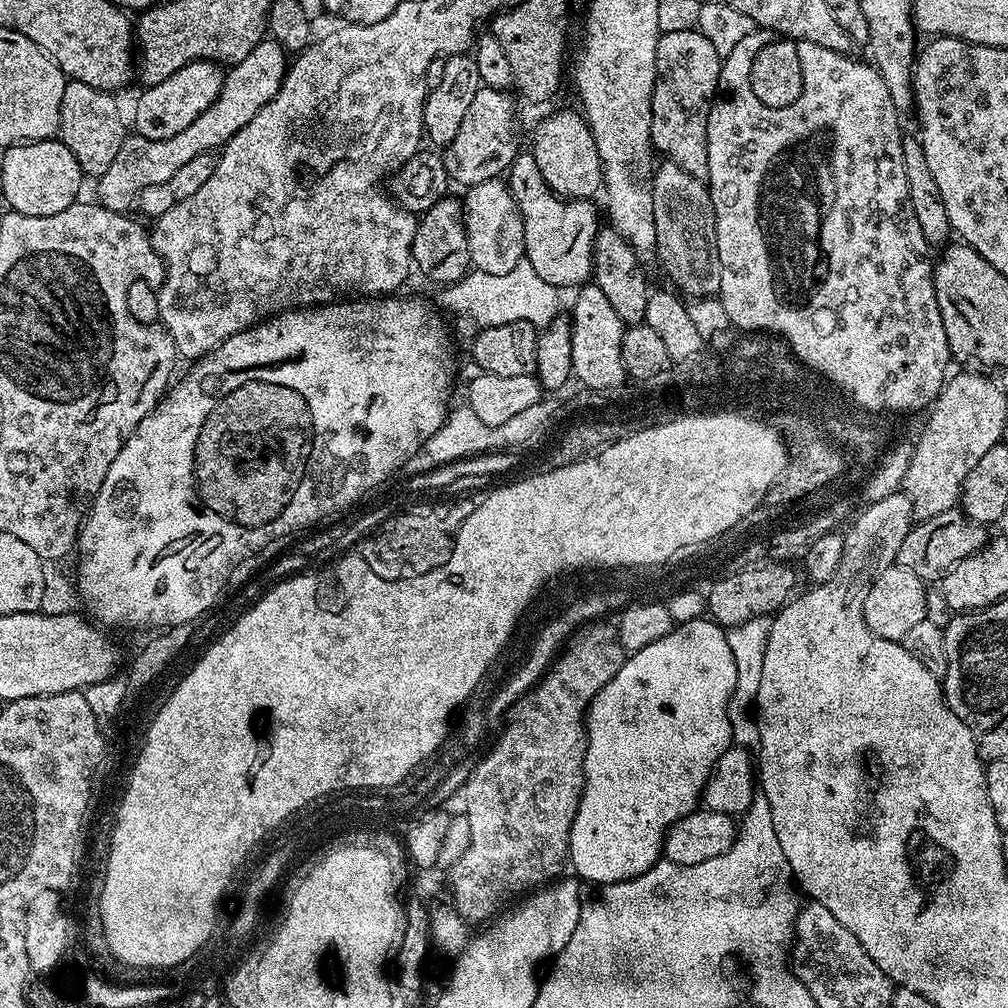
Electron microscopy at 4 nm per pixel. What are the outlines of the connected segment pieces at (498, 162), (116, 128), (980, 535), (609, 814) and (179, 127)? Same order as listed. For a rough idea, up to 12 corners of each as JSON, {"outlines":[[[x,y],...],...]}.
{"outlines":[[[481,87],[443,149],[449,181],[503,177],[516,112],[507,91]],[[65,83],[58,138],[85,177],[110,170],[126,129],[113,93]],[[960,510],[913,523],[896,564],[939,581],[990,539]],[[711,618],[631,653],[586,717],[570,868],[661,859],[733,747]],[[195,60],[141,91],[135,135],[182,134],[226,75]]]}

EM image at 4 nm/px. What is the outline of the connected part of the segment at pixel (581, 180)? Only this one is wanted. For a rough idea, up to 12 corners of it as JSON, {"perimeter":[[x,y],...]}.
{"perimeter":[[579,111],[552,112],[530,151],[561,198],[604,183],[598,146]]}

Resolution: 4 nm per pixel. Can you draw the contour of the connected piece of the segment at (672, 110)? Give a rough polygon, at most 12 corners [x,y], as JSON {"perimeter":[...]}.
{"perimeter":[[696,28],[663,33],[652,147],[707,177],[722,57]]}

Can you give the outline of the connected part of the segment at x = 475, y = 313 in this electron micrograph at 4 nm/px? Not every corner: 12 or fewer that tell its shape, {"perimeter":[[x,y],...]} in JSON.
{"perimeter":[[528,260],[470,270],[436,300],[480,328],[545,328],[561,293]]}

